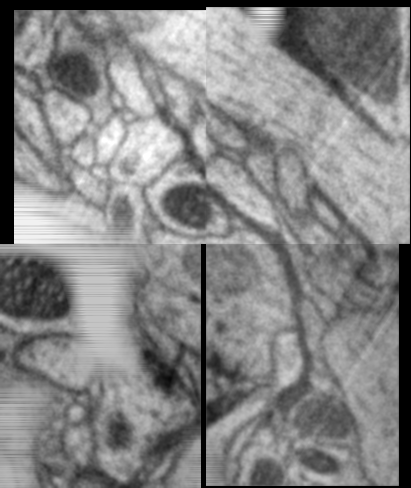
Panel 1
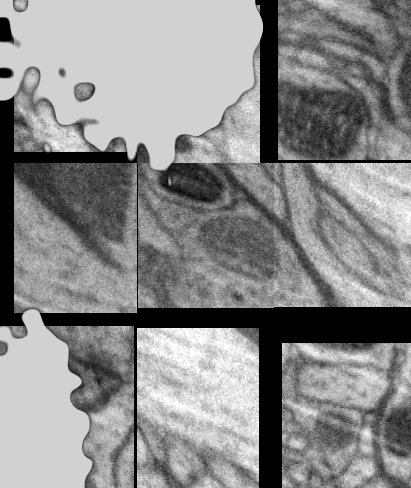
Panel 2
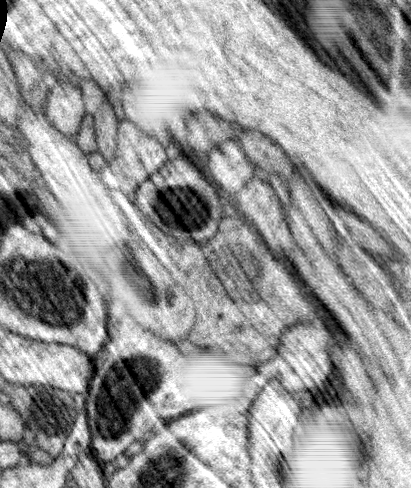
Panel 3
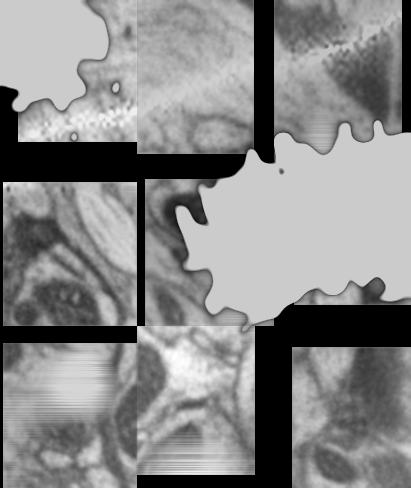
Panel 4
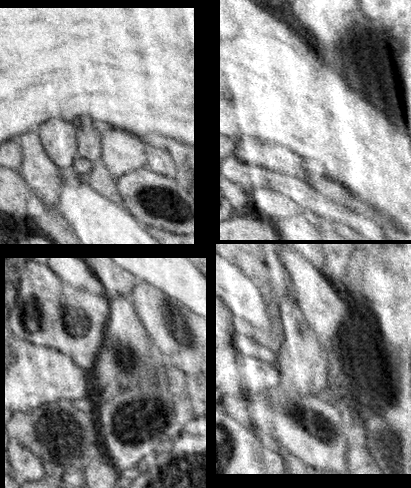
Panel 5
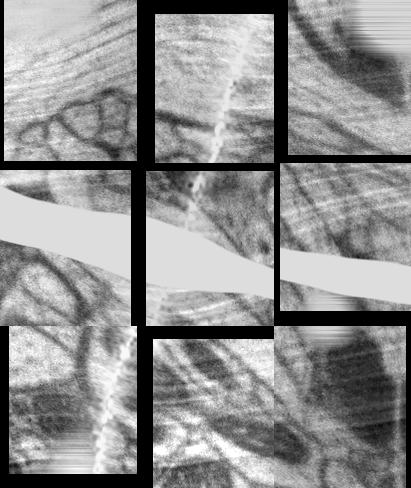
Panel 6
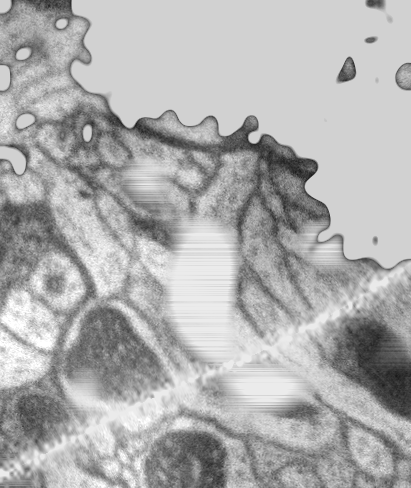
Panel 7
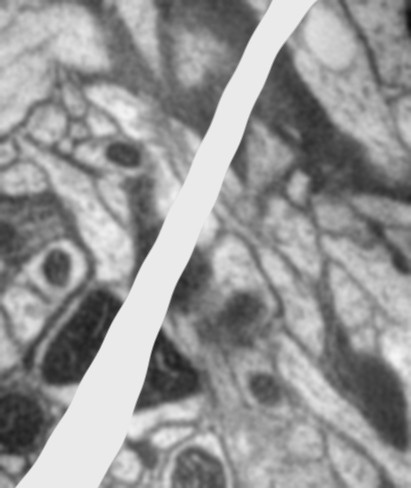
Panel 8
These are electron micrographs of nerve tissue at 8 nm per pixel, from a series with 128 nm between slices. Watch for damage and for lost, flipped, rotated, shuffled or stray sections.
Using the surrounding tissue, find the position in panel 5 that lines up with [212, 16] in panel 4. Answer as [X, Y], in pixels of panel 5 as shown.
[244, 23]

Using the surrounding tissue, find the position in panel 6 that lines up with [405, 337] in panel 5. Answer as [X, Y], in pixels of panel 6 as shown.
[398, 362]

